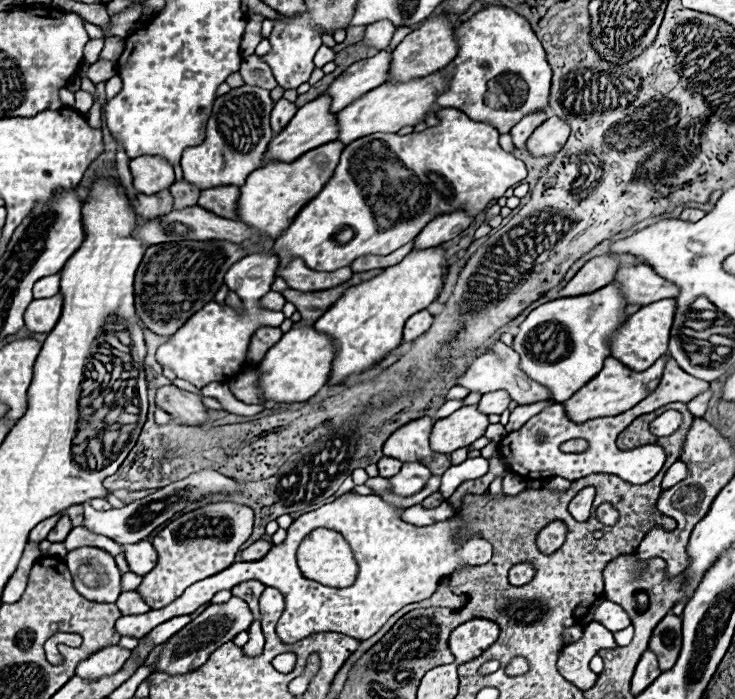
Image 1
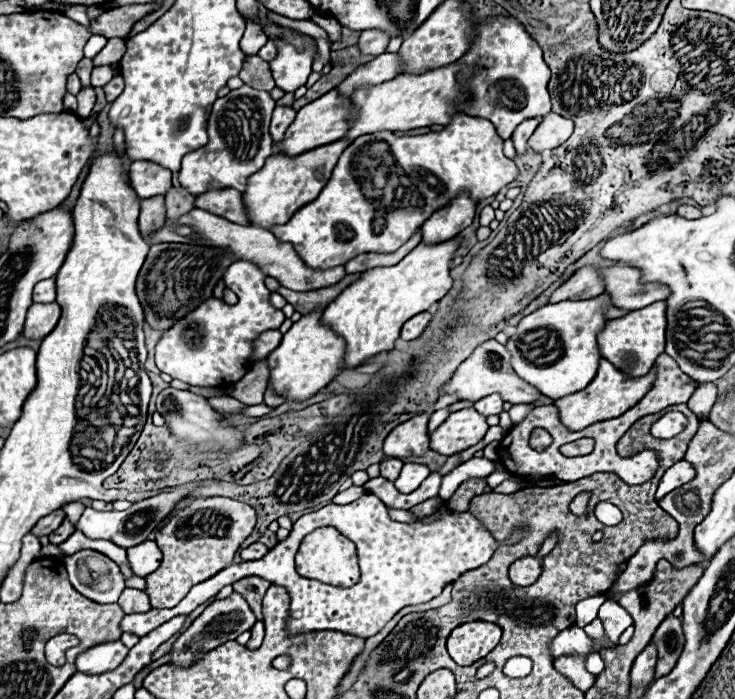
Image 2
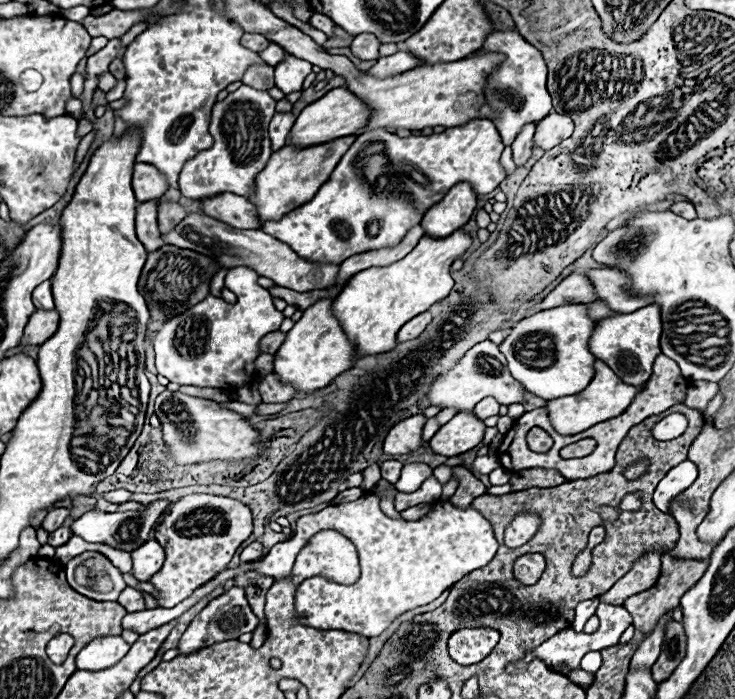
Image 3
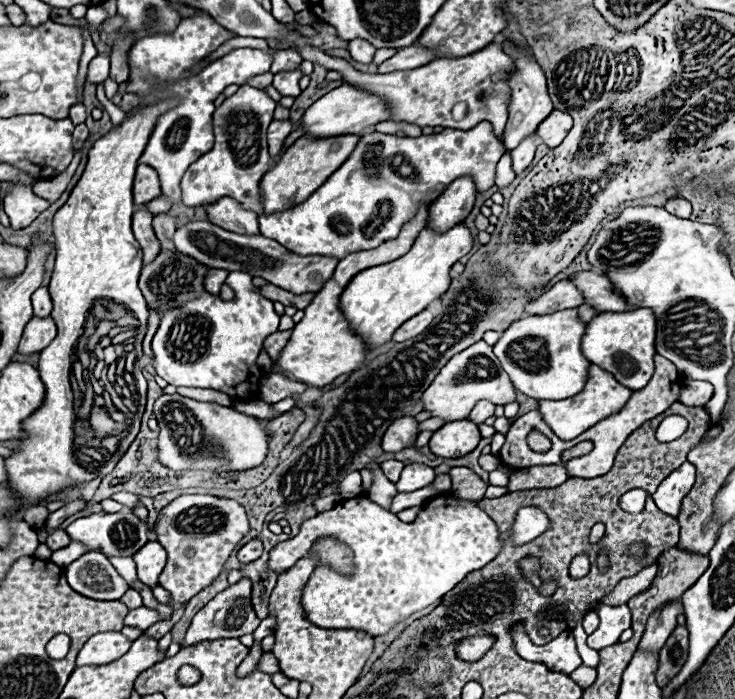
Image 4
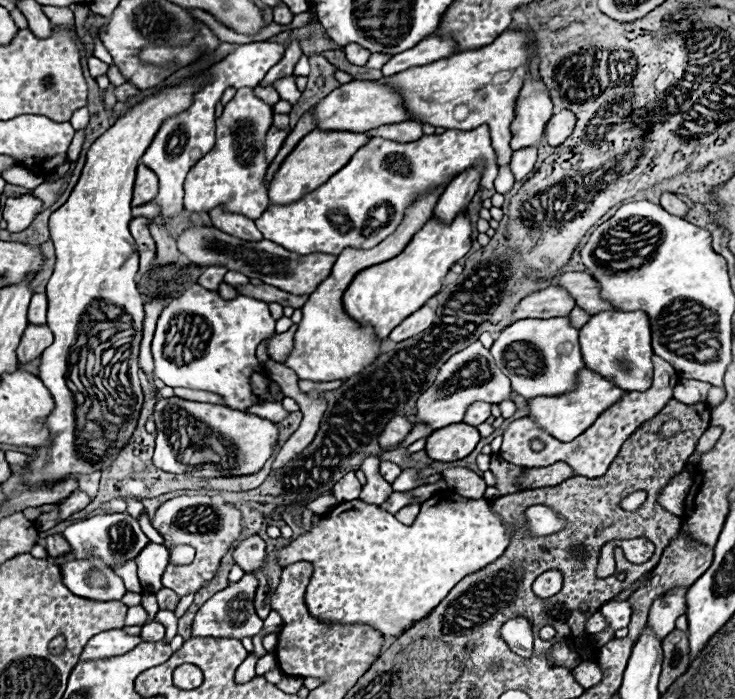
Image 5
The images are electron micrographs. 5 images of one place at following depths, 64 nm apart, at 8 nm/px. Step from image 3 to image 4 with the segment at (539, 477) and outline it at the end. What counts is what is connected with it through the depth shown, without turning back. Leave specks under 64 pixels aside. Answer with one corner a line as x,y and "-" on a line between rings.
562,464
524,468
510,476
508,490
514,492
514,490
532,490
532,488
554,488
560,486
566,478
570,476

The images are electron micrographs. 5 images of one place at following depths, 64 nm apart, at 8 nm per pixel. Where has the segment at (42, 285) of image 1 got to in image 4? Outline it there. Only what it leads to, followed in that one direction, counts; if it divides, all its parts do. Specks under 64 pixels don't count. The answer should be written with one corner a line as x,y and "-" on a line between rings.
38,288
32,294
32,308
34,308
34,318
48,318
50,316
52,302
50,302
46,288

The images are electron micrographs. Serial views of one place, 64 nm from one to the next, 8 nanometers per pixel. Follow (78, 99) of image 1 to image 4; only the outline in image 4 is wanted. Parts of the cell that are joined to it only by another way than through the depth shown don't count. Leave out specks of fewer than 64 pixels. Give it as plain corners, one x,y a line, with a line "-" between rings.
108,56
92,58
92,62
88,66
88,82
98,84
98,82
106,80
108,78
108,70
110,70
110,58

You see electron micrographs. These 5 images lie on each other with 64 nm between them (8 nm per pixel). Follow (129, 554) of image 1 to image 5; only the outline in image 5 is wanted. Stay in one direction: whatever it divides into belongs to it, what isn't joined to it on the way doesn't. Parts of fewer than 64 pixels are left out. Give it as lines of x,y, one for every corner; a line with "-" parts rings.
148,544
140,556
136,556
136,564
138,564
138,576
140,582
144,586
146,592
156,594
158,590
162,590
162,574
168,566
168,550
162,544

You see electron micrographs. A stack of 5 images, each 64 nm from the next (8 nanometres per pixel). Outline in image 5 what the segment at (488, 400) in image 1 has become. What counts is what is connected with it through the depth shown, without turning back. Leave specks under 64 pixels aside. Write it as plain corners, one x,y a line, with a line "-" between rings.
476,402
476,404
470,404
468,410
466,410
466,416
464,416
464,424
470,424
470,426
478,426
482,422
486,422
486,418
490,416
490,404
484,404
484,402

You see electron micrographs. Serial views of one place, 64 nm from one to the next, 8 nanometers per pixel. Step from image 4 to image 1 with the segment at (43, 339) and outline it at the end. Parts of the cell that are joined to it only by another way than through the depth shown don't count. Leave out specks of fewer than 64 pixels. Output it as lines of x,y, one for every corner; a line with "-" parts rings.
56,294
52,298
44,298
44,300
32,300
24,312
26,328
34,334
50,332
60,318
60,310
62,310
60,294

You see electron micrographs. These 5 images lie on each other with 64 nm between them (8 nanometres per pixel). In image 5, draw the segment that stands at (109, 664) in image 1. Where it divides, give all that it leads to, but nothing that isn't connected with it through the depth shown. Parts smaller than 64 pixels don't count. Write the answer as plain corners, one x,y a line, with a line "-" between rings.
122,628
106,630
106,632
92,636
92,640
86,644
80,660
84,662
84,660
96,660
96,658
122,656
124,652
130,652
132,648
136,648
136,644
140,644
140,642
142,642
140,636
130,636

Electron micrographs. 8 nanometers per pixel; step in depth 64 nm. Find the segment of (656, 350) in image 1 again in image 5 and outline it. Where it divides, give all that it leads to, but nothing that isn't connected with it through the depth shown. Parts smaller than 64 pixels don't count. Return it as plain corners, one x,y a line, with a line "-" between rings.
598,312
578,334
582,360
588,370
604,376
626,392
644,392
652,386
652,346
648,316
644,312

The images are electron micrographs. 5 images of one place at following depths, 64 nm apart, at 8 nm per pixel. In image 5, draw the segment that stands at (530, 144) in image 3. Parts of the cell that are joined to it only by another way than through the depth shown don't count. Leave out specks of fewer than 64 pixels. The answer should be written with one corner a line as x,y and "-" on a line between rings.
524,148
524,150
516,150
512,154
512,162
510,162
510,168
514,172
514,178
516,182
524,182
530,172
534,170
534,164
536,164
536,150
534,148

